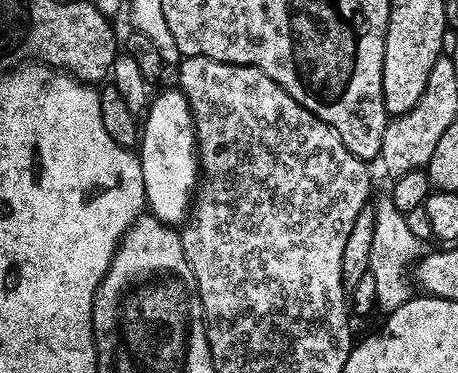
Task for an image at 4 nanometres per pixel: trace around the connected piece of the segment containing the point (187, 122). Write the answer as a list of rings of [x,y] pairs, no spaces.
[[[180,88],[165,90],[150,103],[143,118],[139,157],[148,213],[166,224],[184,223],[199,181],[199,159],[193,113]]]

